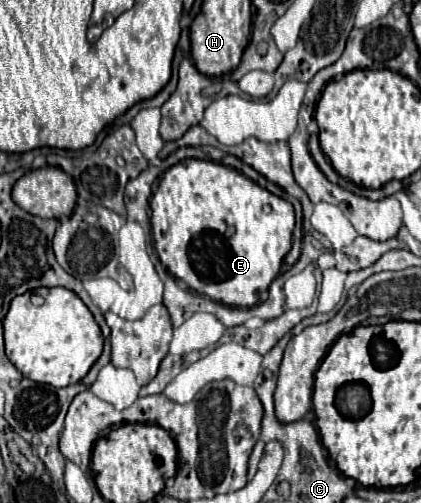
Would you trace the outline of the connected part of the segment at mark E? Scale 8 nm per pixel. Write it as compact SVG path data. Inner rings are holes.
M183 159L179 161L177 165L173 165L161 179L157 191L153 193L151 197L151 231L153 231L153 241L155 241L155 249L159 253L159 259L161 263L167 267L167 271L175 277L175 279L181 279L187 283L189 289L201 293L201 295L207 295L209 299L213 301L219 301L223 305L233 305L233 307L253 307L261 301L261 295L269 289L271 281L279 275L281 271L281 265L283 265L283 259L285 255L289 253L291 249L291 235L293 235L293 227L295 227L295 211L293 211L293 205L273 193L269 193L267 189L259 187L257 183L253 183L251 179L247 179L243 173L231 169L231 167L225 167L225 165L219 165L219 163L213 163L213 161L205 161L205 159ZM233 225L235 227L235 233L233 237L227 237L225 231L227 227Z

